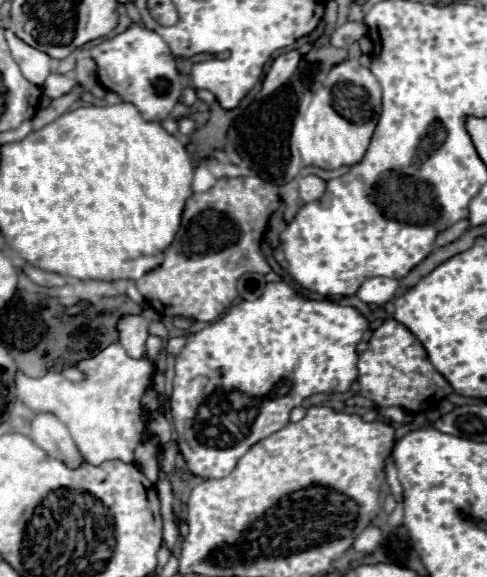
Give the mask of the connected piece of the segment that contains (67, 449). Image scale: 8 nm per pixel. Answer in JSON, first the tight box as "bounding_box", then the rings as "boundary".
{"bounding_box":[30,414,84,468],"boundary":[[[36,414],[32,420],[30,438],[48,456],[64,462],[68,468],[78,468],[84,464],[84,458],[76,450],[76,444],[68,428],[54,414]]]}

